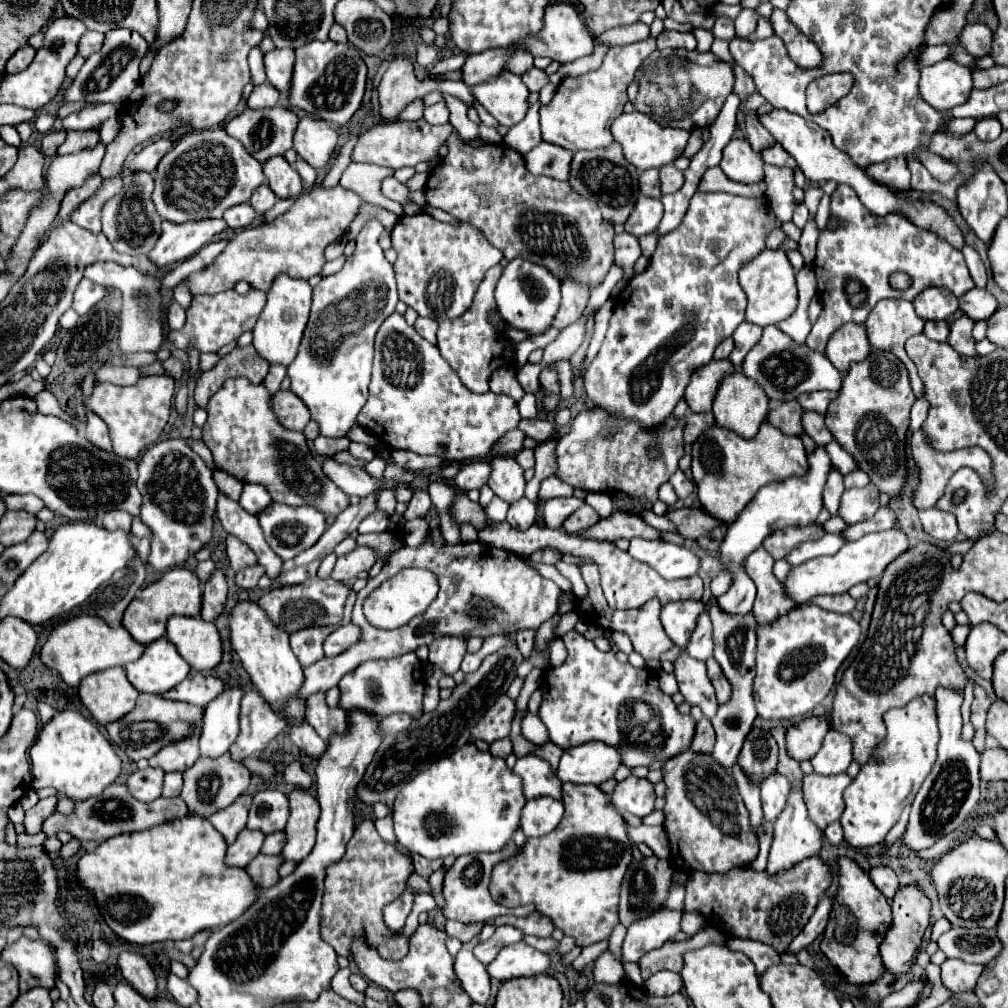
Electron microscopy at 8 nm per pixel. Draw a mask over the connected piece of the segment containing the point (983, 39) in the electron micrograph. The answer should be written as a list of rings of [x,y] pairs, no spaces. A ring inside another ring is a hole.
[[[973,23],[973,25],[965,25],[961,35],[959,35],[959,43],[965,47],[965,51],[973,57],[983,57],[989,53],[989,45],[991,45],[991,29],[987,29],[981,23]]]

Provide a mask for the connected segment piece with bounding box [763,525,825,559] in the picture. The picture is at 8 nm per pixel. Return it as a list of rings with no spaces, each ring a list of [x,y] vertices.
[[[807,525],[807,527],[801,527],[801,529],[787,527],[783,531],[769,535],[763,543],[763,549],[767,549],[767,553],[773,555],[773,559],[785,559],[793,551],[793,547],[797,547],[805,541],[821,539],[823,535],[825,535],[825,531],[819,525]]]

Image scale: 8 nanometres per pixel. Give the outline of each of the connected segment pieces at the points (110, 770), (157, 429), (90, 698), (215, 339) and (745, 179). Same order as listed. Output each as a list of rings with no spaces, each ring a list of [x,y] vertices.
[[[77,711],[57,713],[39,733],[31,747],[31,773],[33,789],[53,787],[57,793],[73,799],[75,803],[103,793],[121,773],[121,759],[107,741],[107,737],[97,729],[97,725],[85,719]]]
[[[145,377],[131,387],[119,387],[107,381],[95,381],[89,397],[83,397],[83,407],[97,413],[109,427],[113,453],[119,457],[137,459],[143,449],[153,445],[169,421],[175,383],[171,377]]]
[[[125,669],[91,673],[79,685],[79,699],[99,725],[117,721],[135,707],[139,691],[127,681]]]
[[[251,289],[247,295],[235,291],[223,291],[219,295],[193,295],[193,303],[187,309],[185,327],[169,331],[167,339],[175,349],[197,349],[199,353],[217,353],[221,347],[237,341],[245,331],[251,331],[261,309],[265,305],[265,293]]]
[[[731,139],[723,151],[719,167],[731,181],[745,185],[761,183],[765,177],[763,159],[759,153],[753,153],[747,139]]]

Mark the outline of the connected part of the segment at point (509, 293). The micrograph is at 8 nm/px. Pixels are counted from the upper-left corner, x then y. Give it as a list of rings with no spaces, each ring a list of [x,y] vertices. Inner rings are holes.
[[[513,259],[503,269],[503,275],[495,289],[497,309],[503,321],[513,329],[525,331],[529,337],[535,337],[537,333],[545,333],[551,327],[553,317],[557,315],[559,309],[559,301],[561,301],[559,285],[561,283],[545,267],[523,259]]]

